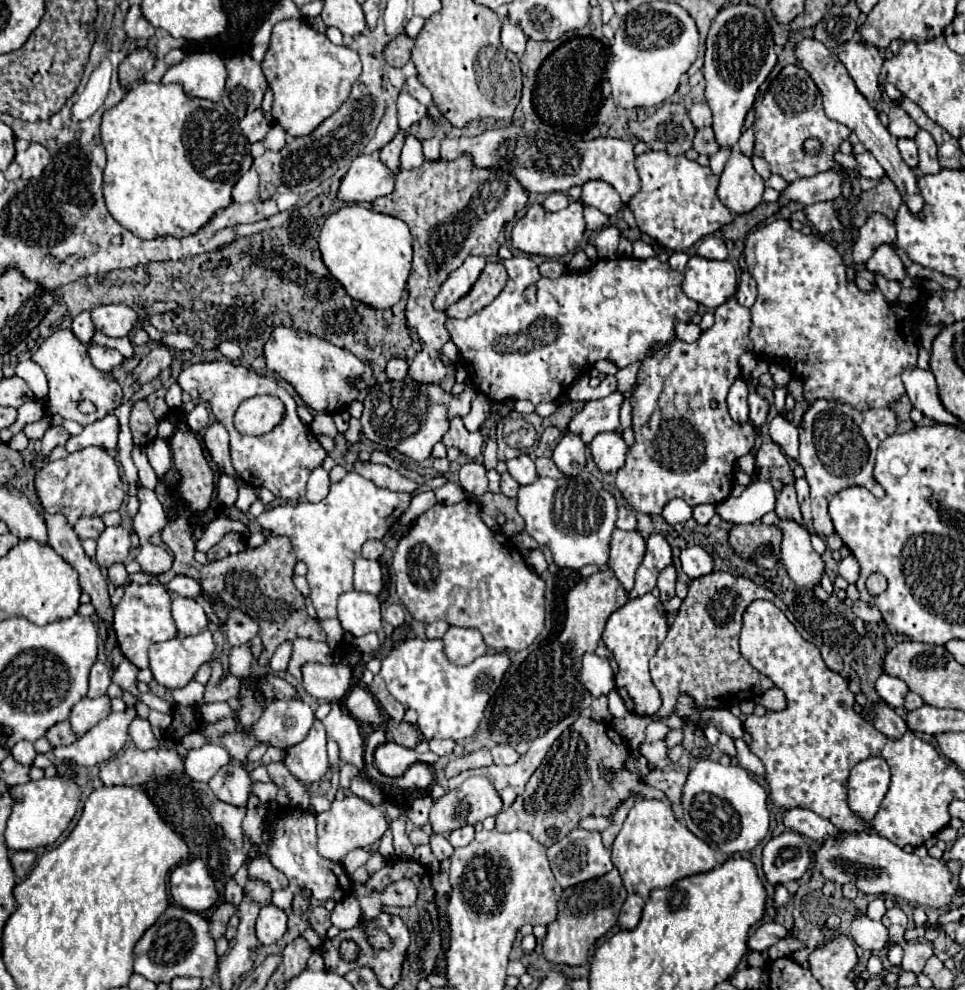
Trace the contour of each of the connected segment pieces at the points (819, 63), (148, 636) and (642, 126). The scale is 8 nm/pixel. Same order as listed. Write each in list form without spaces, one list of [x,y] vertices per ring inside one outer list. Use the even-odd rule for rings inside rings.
[[[802,39],[796,47],[796,57],[800,59],[800,65],[810,73],[810,77],[816,81],[818,89],[822,91],[822,97],[824,97],[824,111],[830,119],[846,125],[848,129],[852,129],[860,143],[878,159],[878,163],[884,167],[886,171],[886,177],[896,185],[898,193],[902,195],[902,201],[906,203],[908,211],[912,215],[916,215],[918,219],[924,219],[922,215],[922,209],[924,209],[924,199],[920,195],[920,189],[918,189],[918,177],[914,173],[914,169],[910,169],[902,157],[900,157],[900,151],[896,147],[896,139],[892,139],[892,135],[888,133],[888,129],[880,123],[878,119],[878,113],[874,107],[870,107],[870,103],[866,101],[866,97],[856,89],[854,81],[850,79],[848,71],[844,69],[844,65],[836,59],[836,55],[832,51],[828,51],[820,41],[816,39]]]
[[[126,585],[124,597],[114,607],[114,631],[118,637],[118,645],[122,653],[138,667],[148,667],[148,647],[160,641],[168,641],[176,637],[176,627],[170,615],[170,595],[162,585]]]
[[[664,103],[644,121],[630,121],[630,131],[654,151],[680,155],[692,149],[696,127],[680,103]]]

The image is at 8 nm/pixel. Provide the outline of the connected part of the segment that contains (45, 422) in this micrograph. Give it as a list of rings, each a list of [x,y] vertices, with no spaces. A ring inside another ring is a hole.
[[[45,417],[40,421],[26,425],[23,432],[28,437],[29,440],[41,439],[46,432],[46,430],[51,426],[49,420]]]

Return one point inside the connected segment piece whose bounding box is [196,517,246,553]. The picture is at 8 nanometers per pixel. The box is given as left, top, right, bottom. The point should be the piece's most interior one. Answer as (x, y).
(218, 528)

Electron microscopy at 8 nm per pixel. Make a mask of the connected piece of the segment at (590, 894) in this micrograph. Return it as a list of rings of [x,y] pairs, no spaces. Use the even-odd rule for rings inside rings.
[[[618,869],[590,879],[578,887],[568,887],[558,899],[558,917],[546,927],[546,937],[542,939],[542,955],[550,963],[562,963],[570,967],[586,965],[590,947],[604,937],[618,921],[618,913],[626,901],[626,889],[622,885]]]

